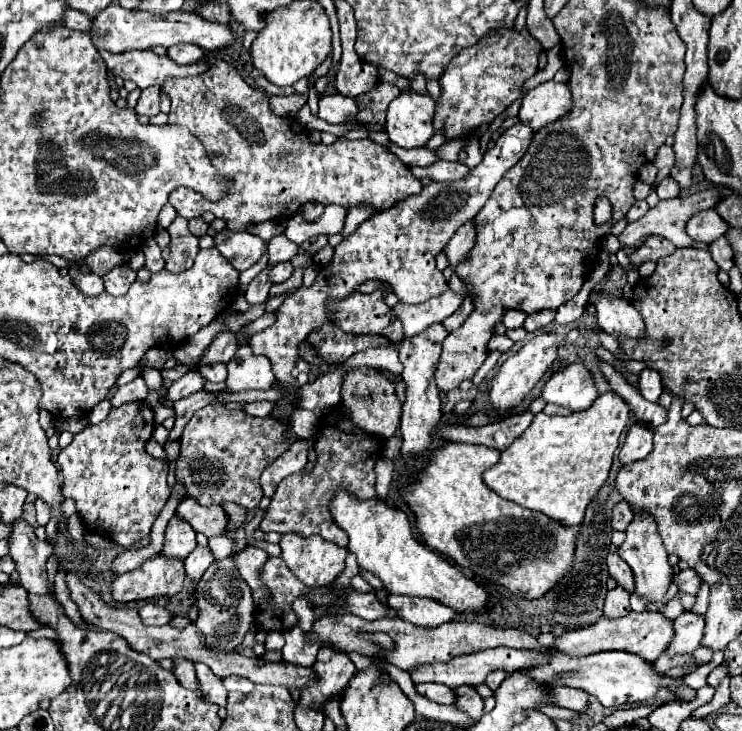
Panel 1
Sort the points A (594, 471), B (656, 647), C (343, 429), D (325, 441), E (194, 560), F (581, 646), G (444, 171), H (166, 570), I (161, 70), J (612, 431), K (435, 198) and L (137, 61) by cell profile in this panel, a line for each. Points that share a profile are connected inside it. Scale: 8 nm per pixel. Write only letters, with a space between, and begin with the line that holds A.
A J
B F
C D
E
G
H
I L
K

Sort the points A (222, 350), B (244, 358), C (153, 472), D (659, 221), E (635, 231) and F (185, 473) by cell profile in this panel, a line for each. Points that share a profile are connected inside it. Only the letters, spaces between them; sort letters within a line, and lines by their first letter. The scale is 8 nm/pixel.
A
B
C
D E
F

